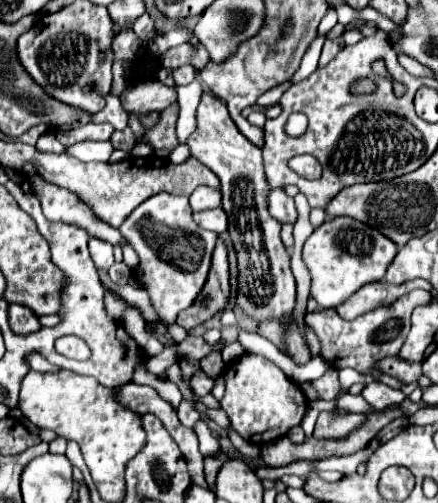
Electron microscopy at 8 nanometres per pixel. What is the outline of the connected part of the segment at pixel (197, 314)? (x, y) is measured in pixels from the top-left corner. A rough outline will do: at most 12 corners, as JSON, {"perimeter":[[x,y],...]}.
{"perimeter":[[217,239],[209,277],[177,325],[191,331],[229,303],[229,259]]}

